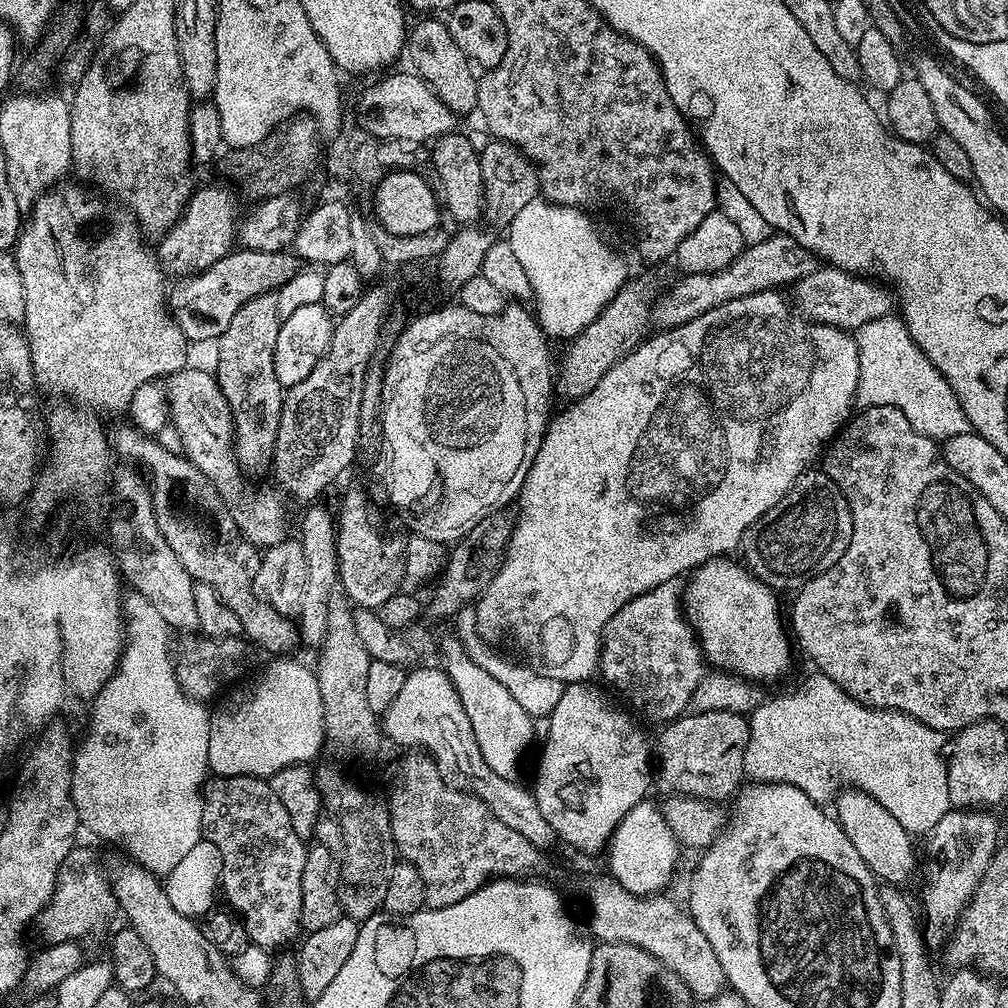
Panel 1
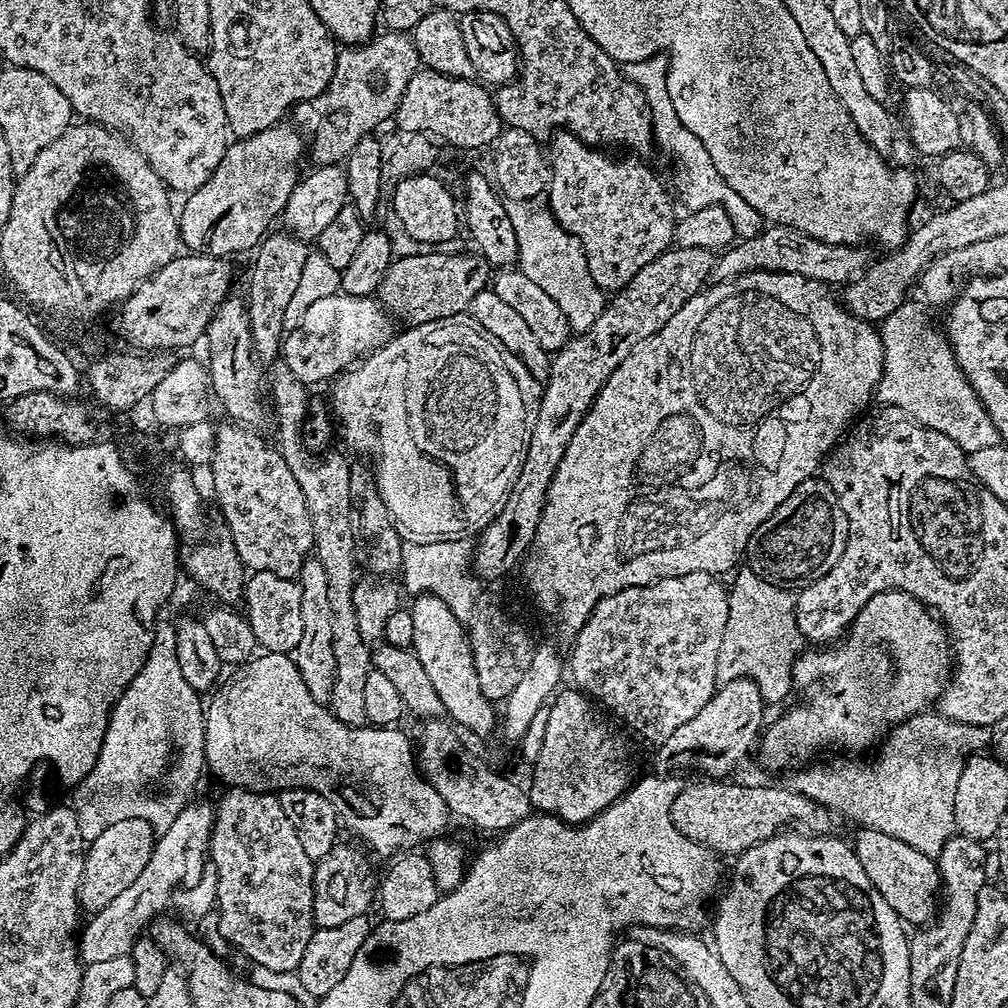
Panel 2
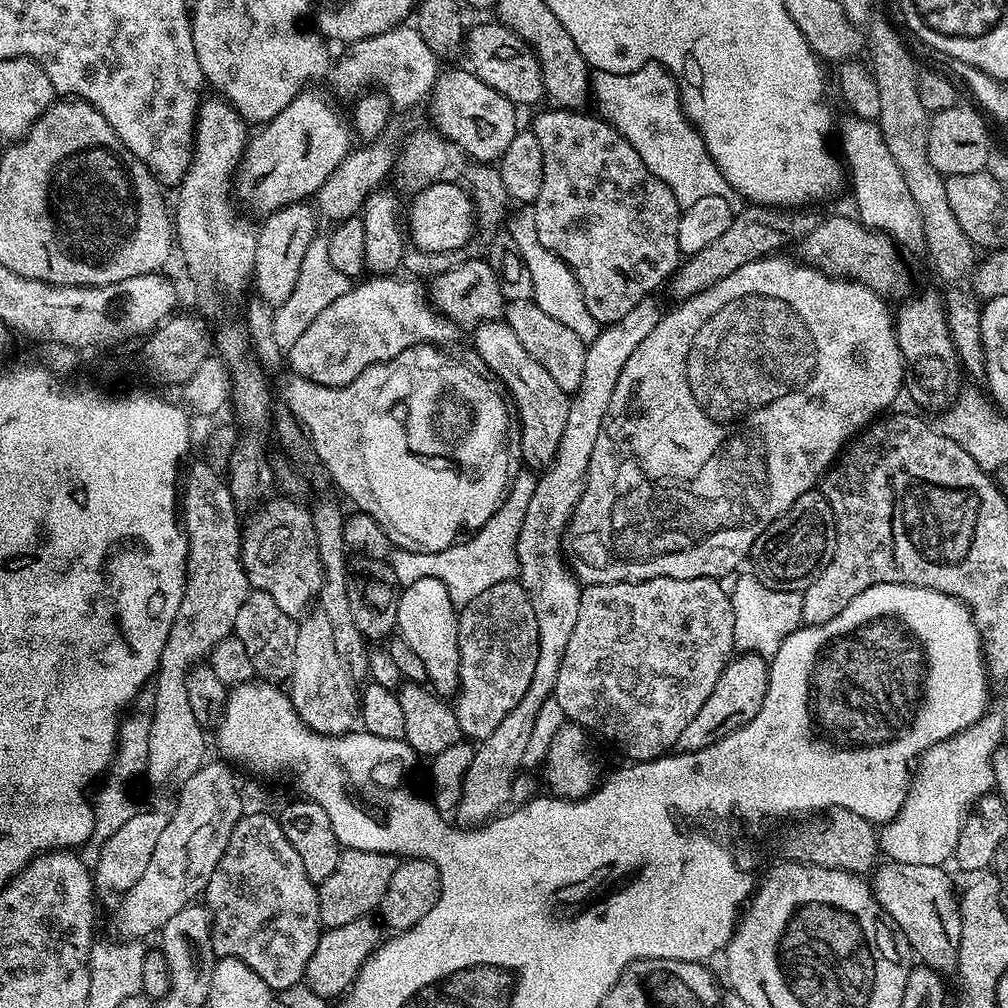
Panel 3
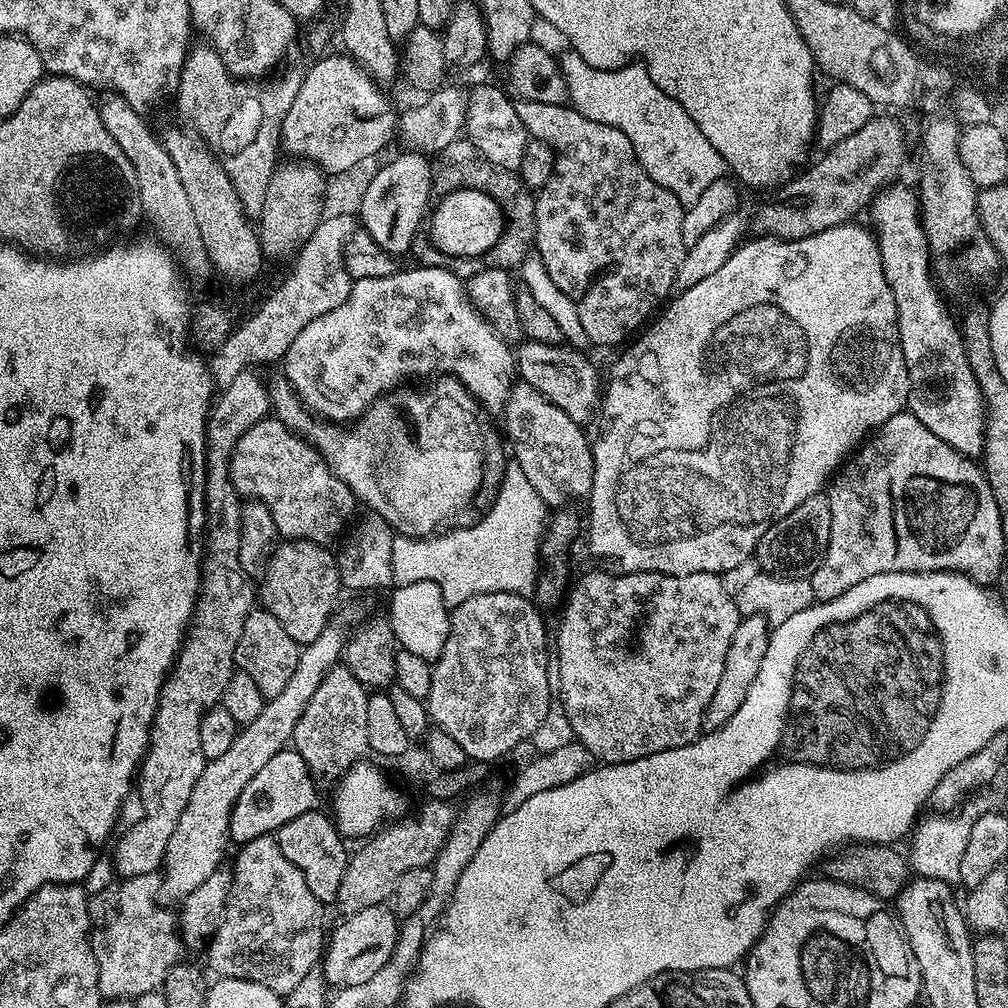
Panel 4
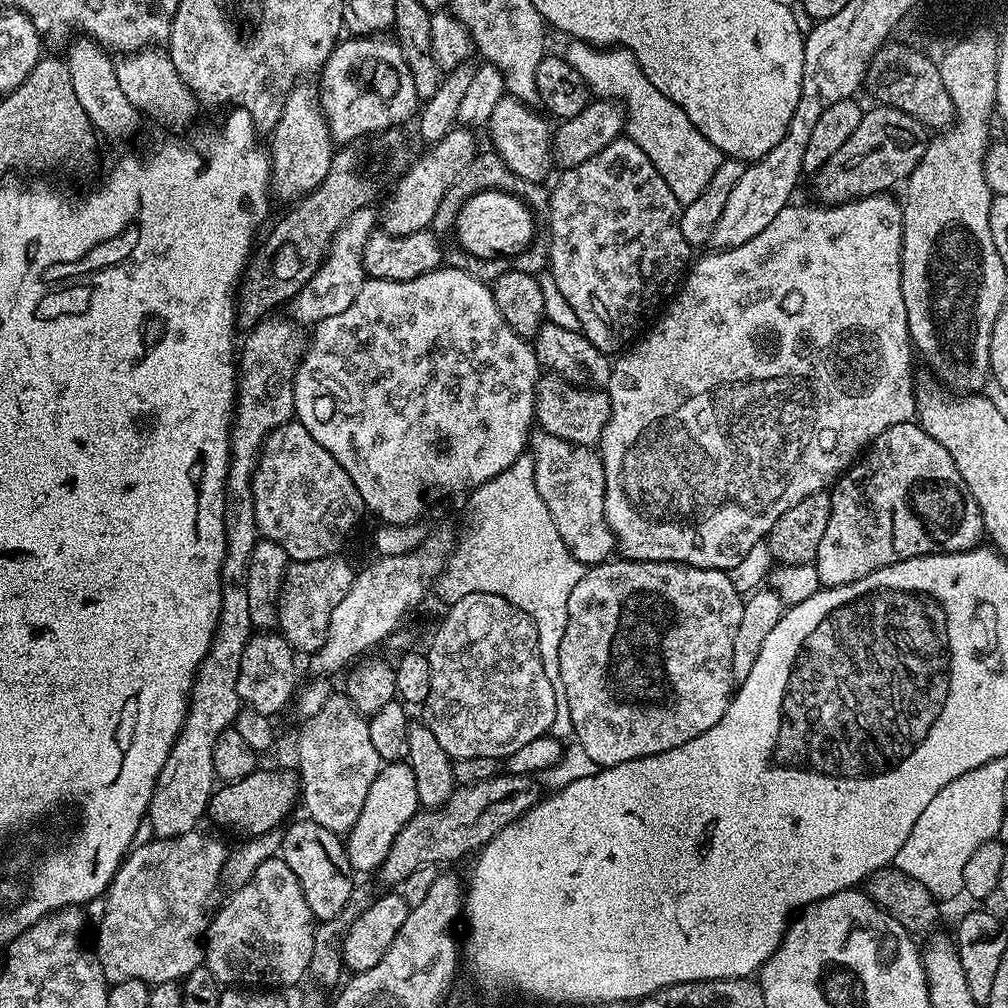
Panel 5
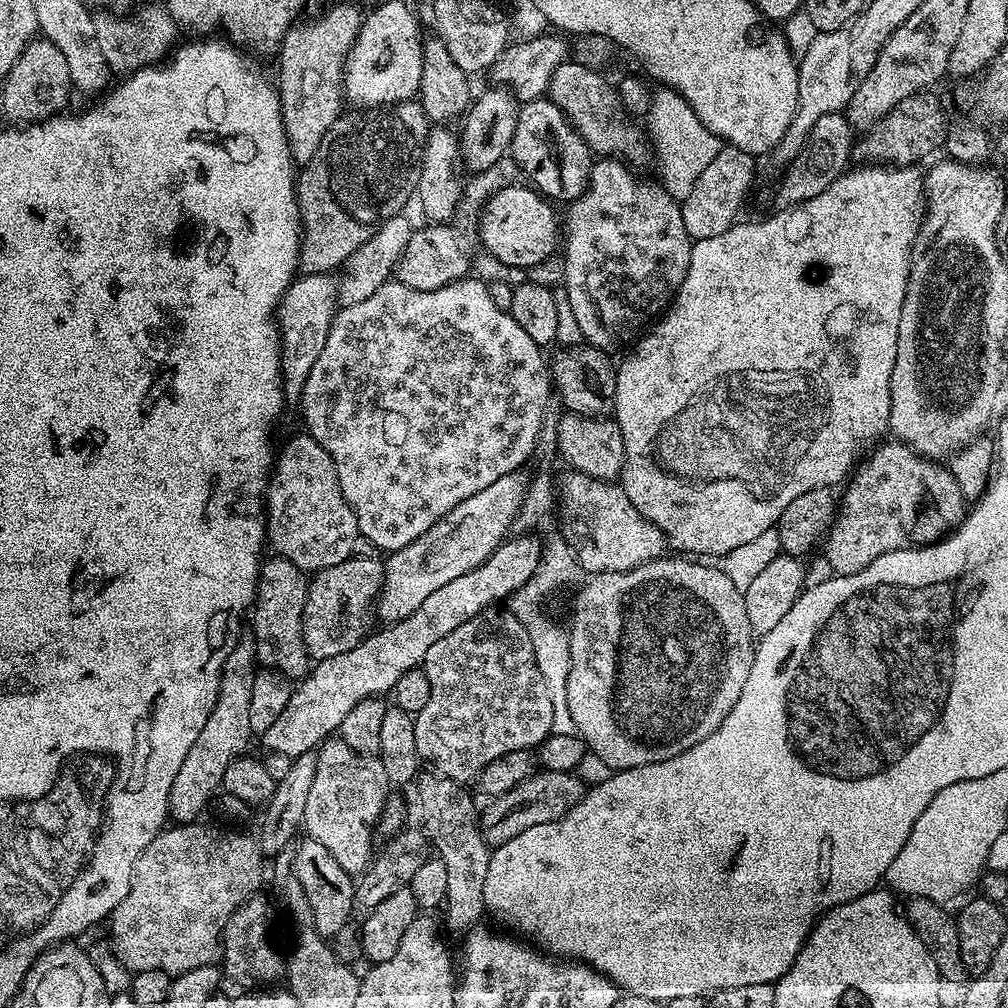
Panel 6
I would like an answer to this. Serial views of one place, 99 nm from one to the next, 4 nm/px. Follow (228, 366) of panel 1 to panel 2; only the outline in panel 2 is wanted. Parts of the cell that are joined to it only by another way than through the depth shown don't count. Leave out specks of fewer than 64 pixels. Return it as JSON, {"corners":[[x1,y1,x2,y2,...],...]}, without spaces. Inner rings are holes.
{"corners":[[273,231,260,241,254,252,256,261,252,264,252,273,248,276,248,325,252,335,252,351,256,360,260,362,272,362,281,355,282,341,286,335,286,305,298,286,298,278,302,278,302,266,306,266,306,258,310,251,305,241,297,240,295,235,287,231,279,231]]}

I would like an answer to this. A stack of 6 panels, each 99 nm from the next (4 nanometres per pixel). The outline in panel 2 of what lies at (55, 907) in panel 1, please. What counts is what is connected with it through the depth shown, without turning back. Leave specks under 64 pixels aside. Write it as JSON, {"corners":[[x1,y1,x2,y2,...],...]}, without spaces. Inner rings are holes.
{"corners":[[130,818,129,820,118,820,105,823,102,834,98,834,87,845,83,853,82,874,80,875,80,885,76,891,76,898,81,909,85,908,85,913,91,914,110,906,138,874,142,874,142,866,150,862,152,845,154,843,153,825,147,819,139,820]]}

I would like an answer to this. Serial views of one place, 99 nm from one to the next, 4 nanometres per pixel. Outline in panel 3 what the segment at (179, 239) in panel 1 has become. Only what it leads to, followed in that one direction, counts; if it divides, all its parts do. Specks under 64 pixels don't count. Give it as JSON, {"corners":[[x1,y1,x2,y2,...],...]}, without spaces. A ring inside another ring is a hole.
{"corners":[[316,90,299,92,282,114,249,139,244,150,238,169,238,196,259,214,276,212,285,204,298,204,315,197,326,178,353,151,354,133,349,121,332,109,322,93,312,91]]}

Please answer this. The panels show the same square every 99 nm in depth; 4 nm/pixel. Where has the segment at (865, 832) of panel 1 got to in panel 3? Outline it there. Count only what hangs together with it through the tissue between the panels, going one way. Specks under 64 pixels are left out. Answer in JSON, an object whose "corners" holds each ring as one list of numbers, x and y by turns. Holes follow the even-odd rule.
{"corners":[[888,860,875,869,870,880,872,895,906,938,908,947,924,959,921,961,927,967,941,974,955,973,960,949,960,901,947,870,944,866,914,866]]}

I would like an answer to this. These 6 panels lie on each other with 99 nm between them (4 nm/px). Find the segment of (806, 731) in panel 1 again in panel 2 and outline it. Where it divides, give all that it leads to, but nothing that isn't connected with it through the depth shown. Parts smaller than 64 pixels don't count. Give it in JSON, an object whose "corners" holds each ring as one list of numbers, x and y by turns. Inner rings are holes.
{"corners":[[934,712,920,713,888,733,874,760,866,764,836,762,819,772,798,774,792,788,829,811,854,820,859,827,898,838,934,858,954,834,955,791,964,764,982,736,979,728,954,723]]}

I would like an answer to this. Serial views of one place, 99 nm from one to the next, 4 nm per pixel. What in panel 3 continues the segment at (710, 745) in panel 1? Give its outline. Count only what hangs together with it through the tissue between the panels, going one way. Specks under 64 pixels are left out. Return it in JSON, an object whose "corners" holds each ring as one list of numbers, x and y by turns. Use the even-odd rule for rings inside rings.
{"corners":[[746,652,729,660,718,682,714,682,714,690,710,690,710,698,702,702,702,710,698,710,690,726,686,726,682,734,678,734,676,748,682,752,693,752,699,748,705,748,716,744,731,732,737,732,746,722,750,722,750,718,758,714,766,698,768,665,769,661,756,652]]}

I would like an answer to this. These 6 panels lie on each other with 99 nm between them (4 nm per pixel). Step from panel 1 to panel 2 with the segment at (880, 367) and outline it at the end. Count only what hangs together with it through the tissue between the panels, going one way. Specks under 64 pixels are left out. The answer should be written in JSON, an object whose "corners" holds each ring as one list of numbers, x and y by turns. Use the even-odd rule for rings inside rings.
{"corners":[[906,302,879,325,880,341,884,344,884,365,880,385,874,393,875,399,880,400,881,405,902,410,924,428,946,434,946,438,950,438,950,442,957,444,966,454,997,447,1001,438,994,424,990,422,988,411,984,409,975,390,964,376,964,371,958,366,947,337,932,326,927,314,929,315,925,305]]}

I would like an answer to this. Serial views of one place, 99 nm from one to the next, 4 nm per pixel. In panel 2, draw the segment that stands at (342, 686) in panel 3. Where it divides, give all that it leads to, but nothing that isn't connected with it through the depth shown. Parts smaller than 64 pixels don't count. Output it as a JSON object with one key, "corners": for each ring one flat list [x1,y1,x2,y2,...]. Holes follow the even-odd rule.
{"corners":[[314,558,305,560,298,577,302,606,302,638,294,653,296,669,306,690,319,702,327,701,334,686,334,648,330,638,330,606,326,603,326,572]]}

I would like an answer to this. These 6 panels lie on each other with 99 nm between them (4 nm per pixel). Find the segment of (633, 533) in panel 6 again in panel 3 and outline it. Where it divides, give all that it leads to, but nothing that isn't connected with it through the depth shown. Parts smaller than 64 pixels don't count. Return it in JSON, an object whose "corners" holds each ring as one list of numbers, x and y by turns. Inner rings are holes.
{"corners":[[503,319,483,320,475,325,473,332,476,333,472,340,476,343,481,362,485,364,483,367,502,385,518,417,521,461,532,470,547,468,556,456,558,442,562,442,562,430,566,430,569,393,564,392,562,386,550,378,550,374,546,374,538,361,530,358,526,346,518,342,518,334,514,334,514,330]]}

